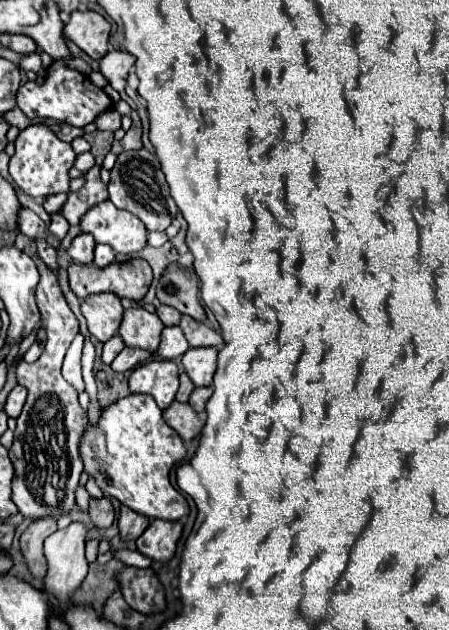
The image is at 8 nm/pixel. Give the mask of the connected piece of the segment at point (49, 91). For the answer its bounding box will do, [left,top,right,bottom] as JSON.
[17,61,111,127]

